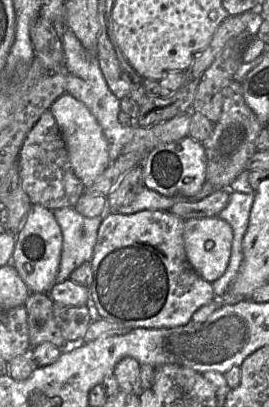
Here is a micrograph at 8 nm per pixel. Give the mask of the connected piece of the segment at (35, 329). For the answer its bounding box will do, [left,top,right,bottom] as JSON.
[24,293,66,348]

